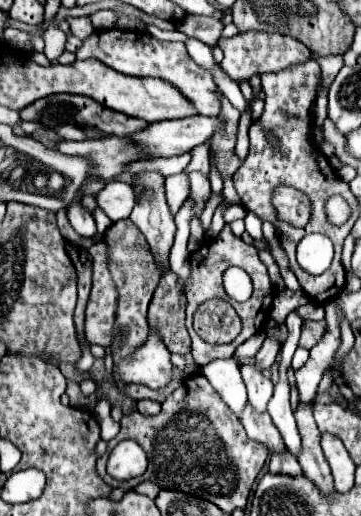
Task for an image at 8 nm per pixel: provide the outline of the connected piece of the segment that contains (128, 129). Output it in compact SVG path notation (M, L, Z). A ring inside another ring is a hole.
M52 94L52 96L40 98L34 104L20 110L20 118L22 120L36 120L36 122L40 122L44 126L50 126L50 128L56 128L58 124L64 124L64 122L70 122L74 126L86 126L88 124L88 126L96 126L102 132L114 134L114 136L130 136L134 132L146 130L150 126L146 120L132 118L132 116L126 116L122 112L110 110L110 108L102 106L100 102L96 102L96 100L88 98L88 96L78 96L78 94Z

